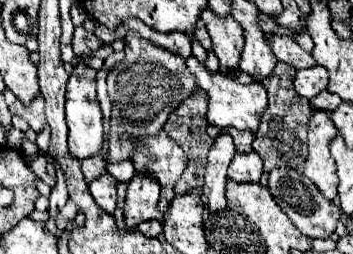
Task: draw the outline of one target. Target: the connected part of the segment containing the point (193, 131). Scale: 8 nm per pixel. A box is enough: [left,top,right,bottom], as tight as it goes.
[163,87,213,195]

